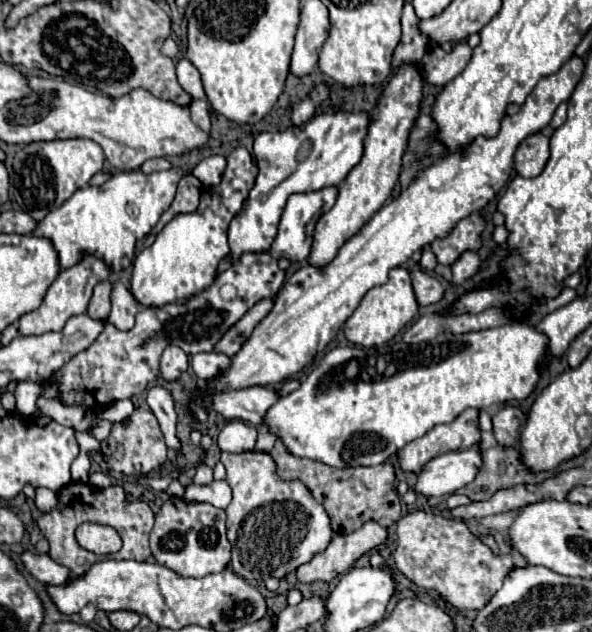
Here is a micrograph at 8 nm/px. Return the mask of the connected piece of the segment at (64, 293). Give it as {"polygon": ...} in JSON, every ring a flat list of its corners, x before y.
{"polygon":[[85,256,75,268,65,268,57,280,51,284,51,288,47,290,41,306,35,312,25,314,19,320,19,334,21,336,35,336,35,334,45,334,51,330,59,330,63,328,63,324,71,318,71,316,79,316,87,312,87,304,93,296,93,286,97,286,101,280,107,280,111,276,111,270,107,268,107,264,103,264,103,260,95,258,95,256]]}

